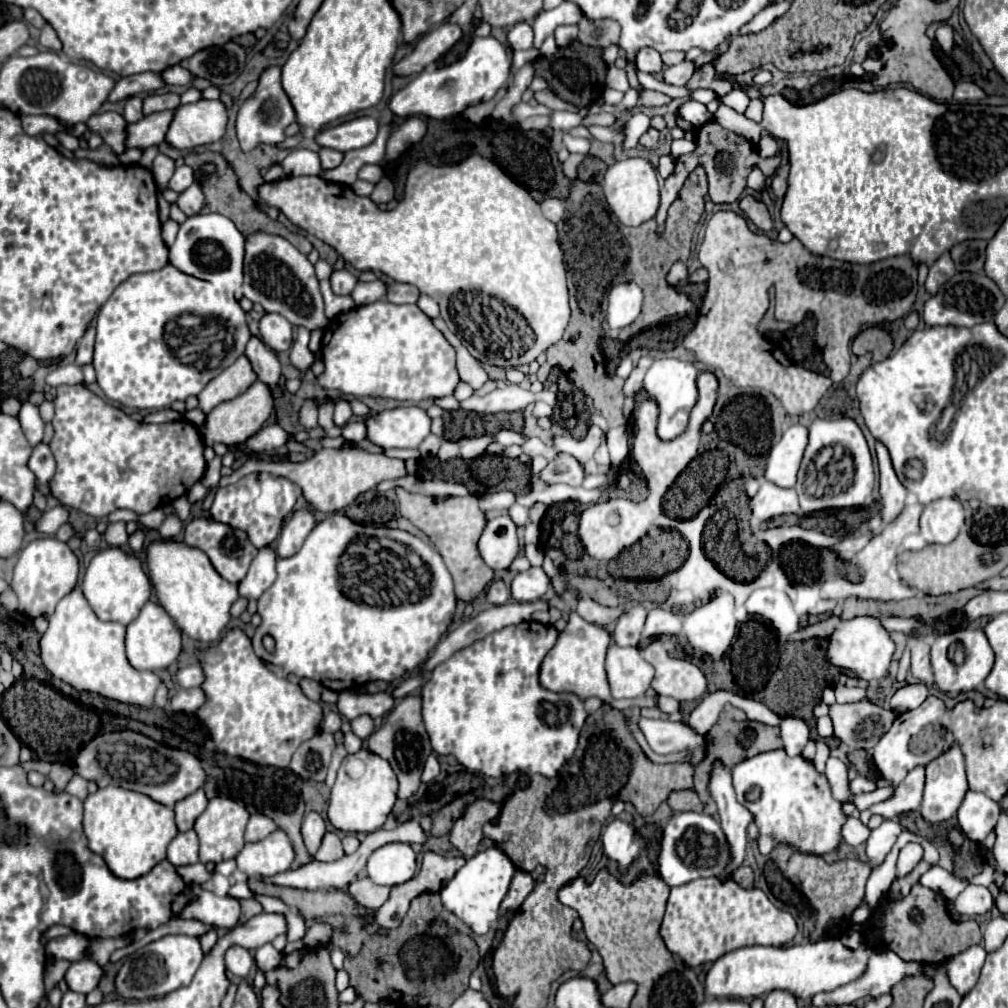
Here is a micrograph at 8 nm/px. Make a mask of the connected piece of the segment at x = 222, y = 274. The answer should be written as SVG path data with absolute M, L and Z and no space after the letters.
M203 214L187 218L177 234L175 244L169 248L169 262L177 266L181 272L209 280L213 284L231 284L235 288L235 298L243 296L243 254L245 254L245 238L235 228L235 224L221 214Z

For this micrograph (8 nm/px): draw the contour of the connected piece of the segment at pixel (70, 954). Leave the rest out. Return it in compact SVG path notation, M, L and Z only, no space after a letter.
M69 934L69 936L61 936L61 938L53 938L47 942L45 946L45 952L49 956L53 956L55 960L63 958L63 960L71 960L71 962L77 962L85 956L85 950L87 950L87 944L89 944L89 938L85 938L83 934Z

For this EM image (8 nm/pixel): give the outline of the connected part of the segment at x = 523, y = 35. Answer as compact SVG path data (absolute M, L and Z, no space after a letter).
M519 22L511 26L507 32L507 40L513 50L529 50L533 46L533 30L527 22Z

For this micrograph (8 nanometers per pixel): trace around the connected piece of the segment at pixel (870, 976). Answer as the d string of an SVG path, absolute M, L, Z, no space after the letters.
M875 950L867 962L867 970L863 972L861 978L857 978L855 982L849 982L847 986L835 988L831 992L821 992L817 996L813 996L813 1006L841 1006L843 1004L856 1004L857 1000L865 998L865 996L881 996L887 994L901 978L909 976L909 974L925 974L925 976L933 976L937 970L937 966L923 966L917 962L903 962L895 952L891 950Z

